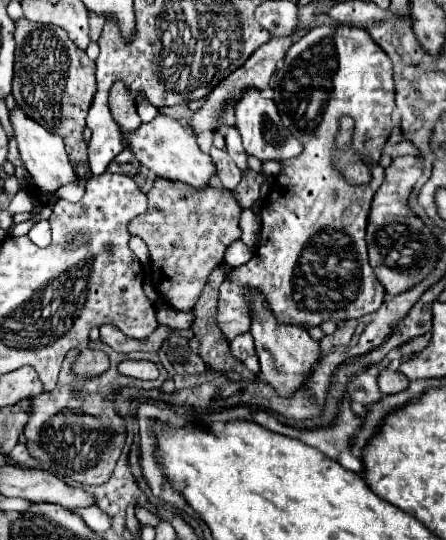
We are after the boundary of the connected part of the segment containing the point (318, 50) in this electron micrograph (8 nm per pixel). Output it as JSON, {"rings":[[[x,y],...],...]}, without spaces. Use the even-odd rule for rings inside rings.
{"rings":[[[319,25],[319,27],[313,27],[307,35],[303,35],[299,41],[295,41],[291,45],[291,49],[287,51],[285,59],[283,59],[283,67],[275,73],[275,81],[273,81],[273,91],[275,91],[275,105],[279,109],[279,115],[281,115],[281,121],[283,125],[291,131],[293,137],[297,137],[303,145],[303,151],[301,155],[293,157],[291,161],[281,161],[281,173],[275,177],[275,189],[267,195],[263,207],[261,207],[261,223],[263,223],[263,229],[261,229],[261,241],[259,241],[259,247],[255,249],[253,257],[237,267],[233,273],[231,273],[231,279],[225,279],[221,289],[219,289],[219,305],[217,305],[217,323],[219,323],[219,329],[221,333],[233,341],[239,333],[245,333],[249,331],[249,307],[247,307],[247,301],[243,297],[243,287],[255,287],[259,289],[261,293],[265,293],[267,297],[267,305],[269,309],[275,313],[277,321],[281,323],[291,323],[291,325],[301,325],[301,327],[315,327],[319,323],[323,323],[325,319],[337,319],[337,321],[345,321],[345,319],[357,319],[357,317],[363,317],[367,313],[373,313],[381,307],[383,299],[385,299],[385,289],[383,285],[379,285],[369,261],[367,261],[367,245],[365,245],[365,227],[367,227],[367,209],[371,205],[371,197],[375,195],[375,189],[383,183],[383,167],[379,167],[379,149],[383,147],[383,143],[387,141],[389,133],[391,133],[391,113],[395,109],[395,89],[393,89],[393,71],[391,71],[391,61],[389,57],[379,49],[379,45],[375,45],[375,41],[371,41],[369,33],[365,29],[351,29],[351,27],[335,27],[335,25]],[[343,117],[351,117],[355,121],[355,129],[353,129],[353,139],[351,139],[351,145],[355,149],[355,153],[359,155],[369,155],[369,169],[371,169],[371,181],[365,183],[365,185],[351,185],[341,173],[339,169],[335,167],[335,139],[339,135],[339,123]]]}

